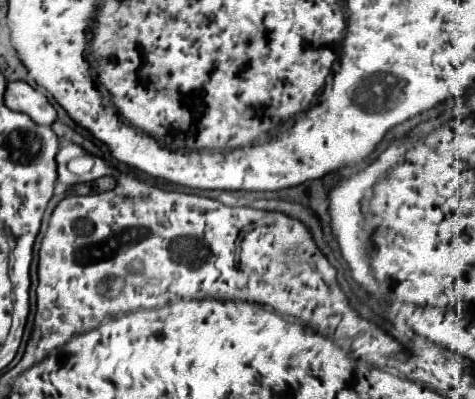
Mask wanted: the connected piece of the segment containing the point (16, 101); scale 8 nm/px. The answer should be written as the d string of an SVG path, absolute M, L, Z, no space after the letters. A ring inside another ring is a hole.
M9 82L5 92L5 104L11 110L31 116L37 124L43 124L43 126L51 126L57 120L57 112L49 104L45 94L29 86L27 82Z

